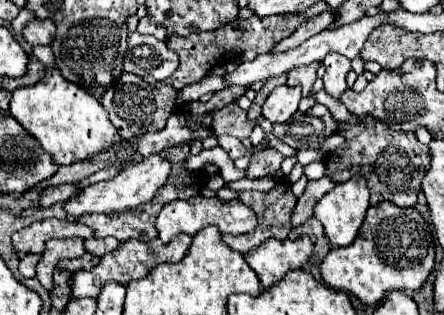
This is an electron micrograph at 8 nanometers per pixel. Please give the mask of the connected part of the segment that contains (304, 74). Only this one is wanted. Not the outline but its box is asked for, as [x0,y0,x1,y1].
[286,61,320,97]

